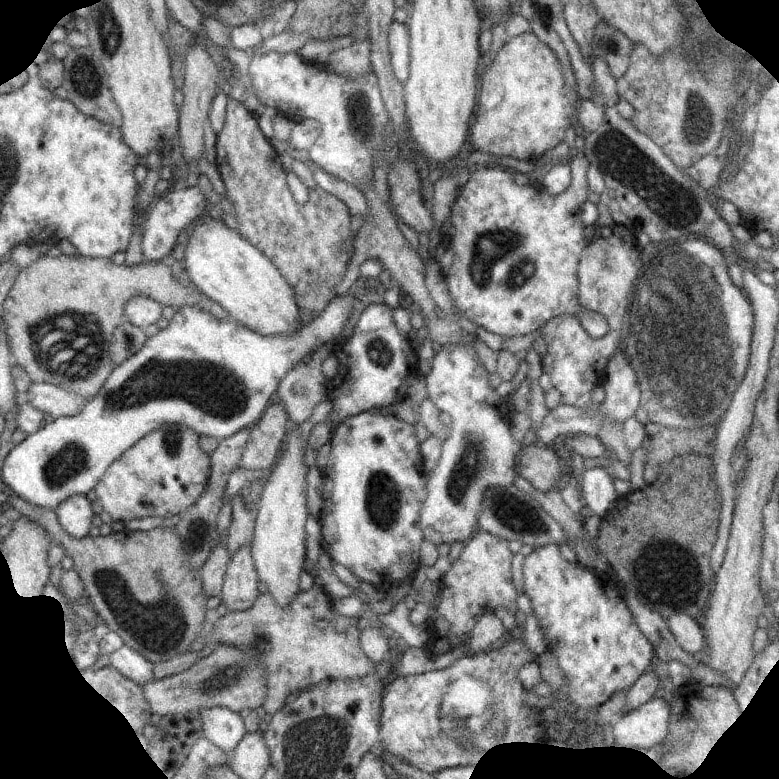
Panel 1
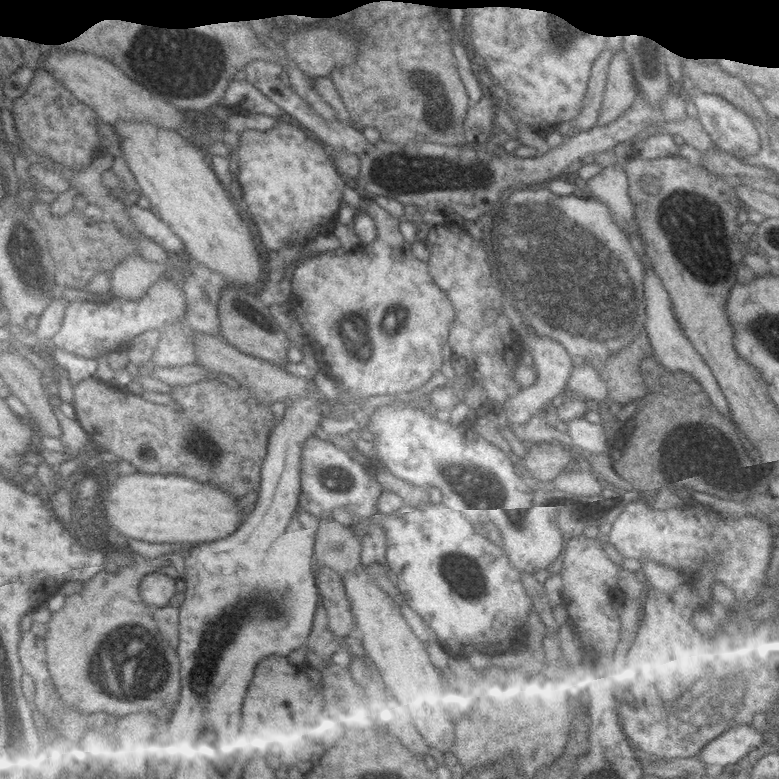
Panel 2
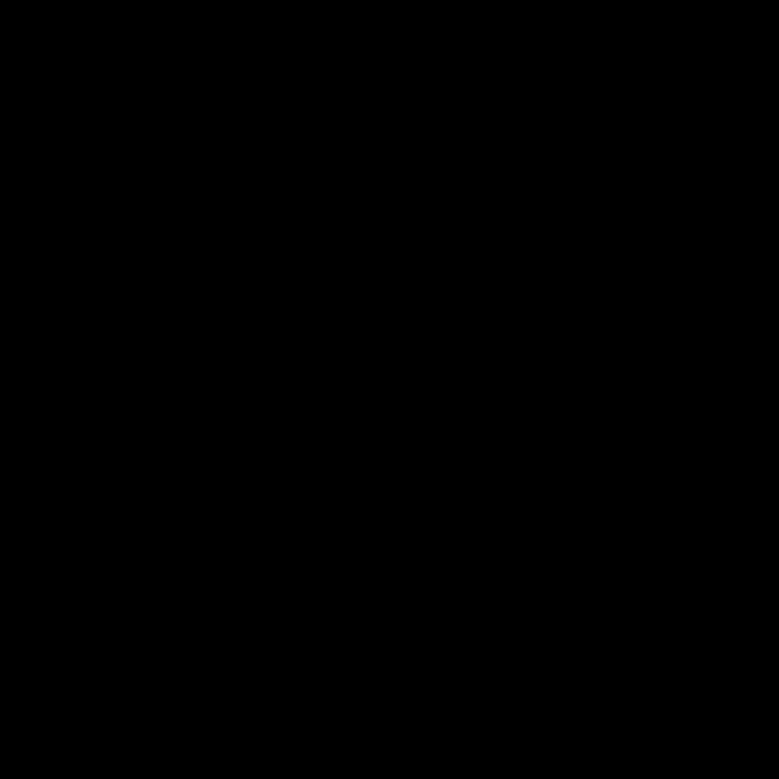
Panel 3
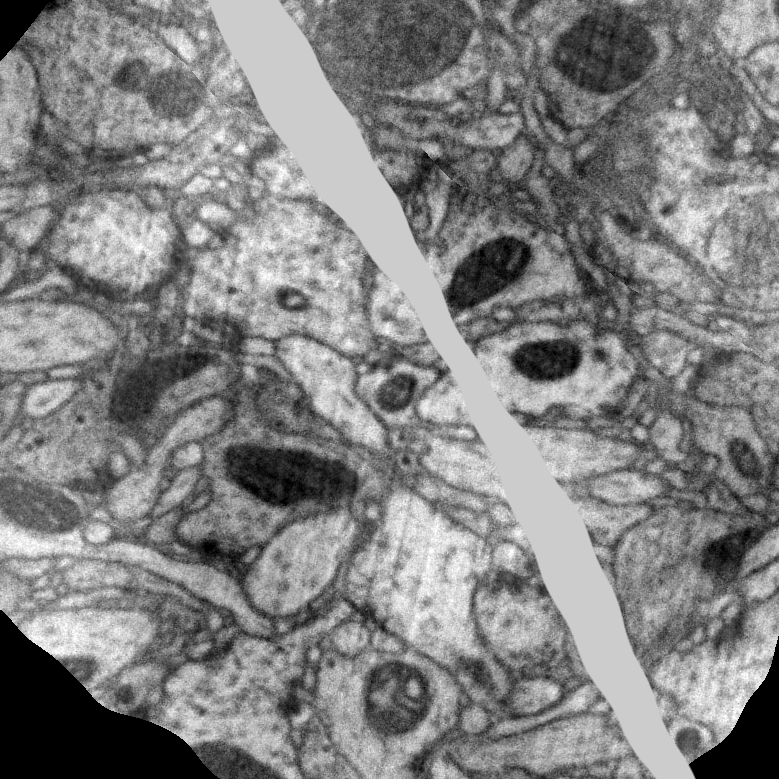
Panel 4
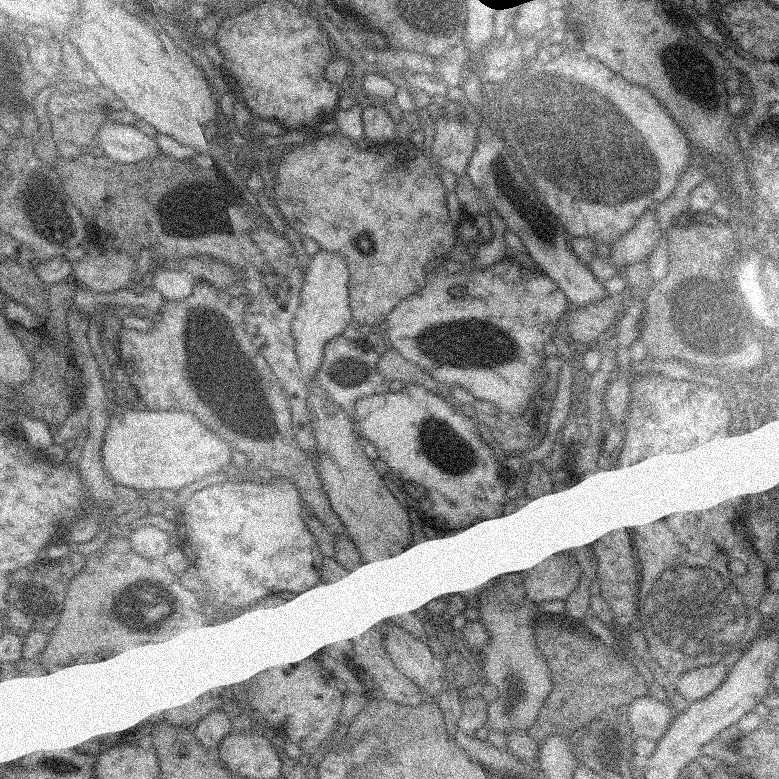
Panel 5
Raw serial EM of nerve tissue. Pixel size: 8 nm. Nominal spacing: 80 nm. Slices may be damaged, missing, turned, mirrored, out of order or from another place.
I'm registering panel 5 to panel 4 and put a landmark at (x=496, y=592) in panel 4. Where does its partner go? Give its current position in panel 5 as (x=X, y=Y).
(x=311, y=662)

